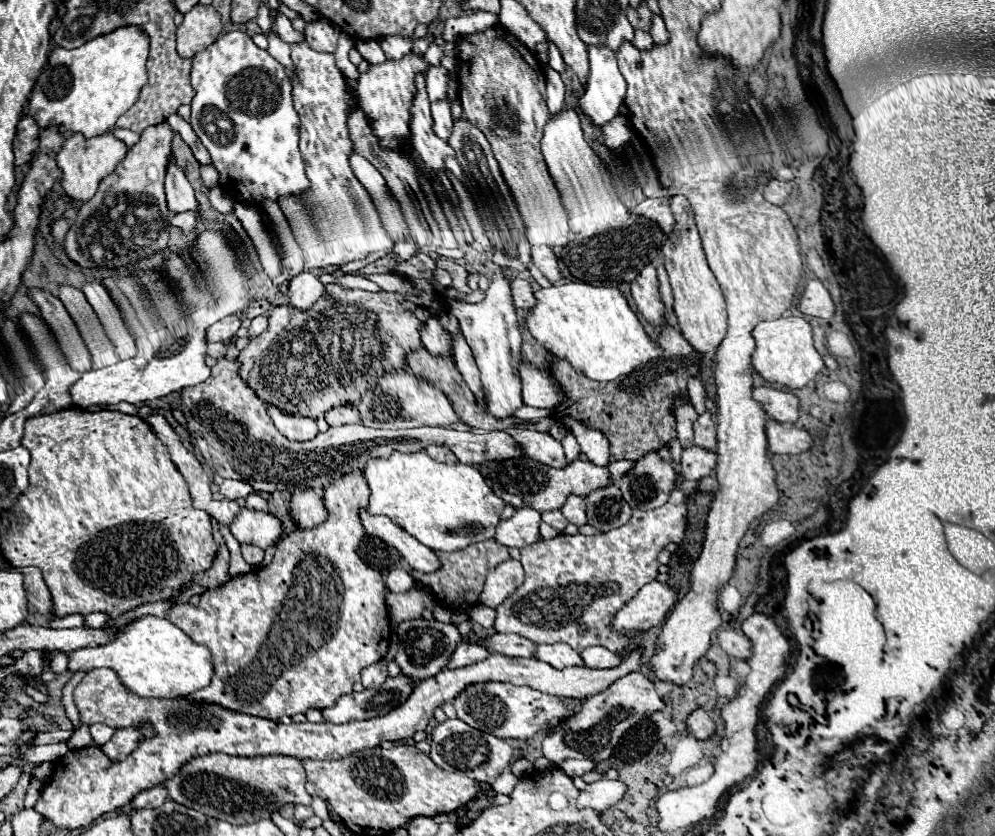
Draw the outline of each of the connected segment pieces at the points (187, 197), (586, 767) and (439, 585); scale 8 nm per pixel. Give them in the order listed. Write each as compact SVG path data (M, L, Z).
M170 162L166 172L166 198L172 214L180 214L188 210L198 212L198 200L194 196L194 188L190 186L184 172L174 162Z
M564 760L562 764L558 764L566 774L570 776L584 776L588 772L594 770L594 762L592 760Z
M494 538L470 544L468 548L458 550L458 552L436 552L436 556L438 556L438 560L442 564L436 572L424 574L424 572L412 570L410 576L414 578L414 582L426 586L434 594L434 600L438 604L446 606L448 610L460 610L462 606L478 604L478 596L482 592L482 586L484 586L488 570L496 568L500 562L504 562L504 560L510 558L508 548L502 546L502 544L498 544Z

